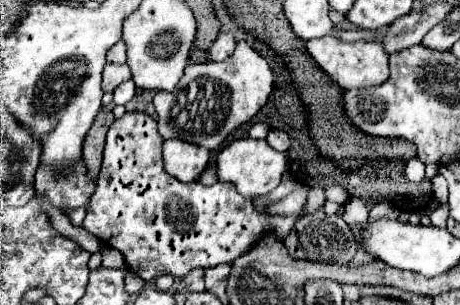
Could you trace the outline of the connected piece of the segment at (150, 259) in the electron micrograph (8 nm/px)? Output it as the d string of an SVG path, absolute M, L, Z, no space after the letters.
M126 112L118 118L106 136L102 170L98 176L96 192L88 202L88 212L84 218L84 228L98 236L106 246L120 250L126 256L126 264L144 280L154 280L162 274L186 276L194 268L210 268L222 262L232 262L234 258L248 252L248 248L268 230L276 230L282 240L286 232L294 226L298 216L262 216L254 210L252 202L246 200L234 184L216 182L212 186L202 186L200 182L178 182L164 168L162 158L164 138L158 134L156 120L146 112Z

